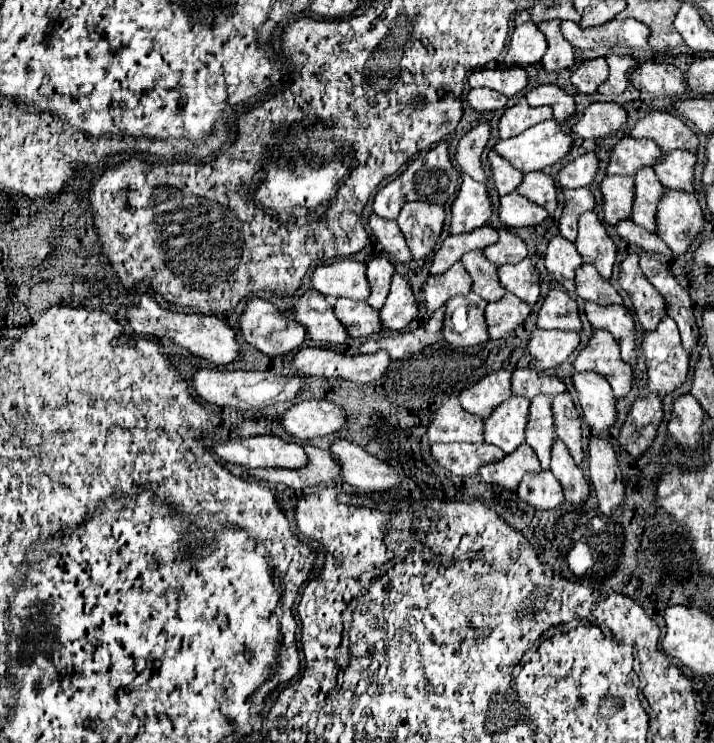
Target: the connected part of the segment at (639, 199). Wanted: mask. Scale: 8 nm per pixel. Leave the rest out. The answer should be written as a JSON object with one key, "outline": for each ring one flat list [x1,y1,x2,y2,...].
{"outline":[[644,168,642,172,638,172,638,176,634,180,636,180,636,188,634,188,636,202,634,202,632,220,638,226,646,228,648,232,658,232,656,212,658,212,658,202,666,190,652,168]]}

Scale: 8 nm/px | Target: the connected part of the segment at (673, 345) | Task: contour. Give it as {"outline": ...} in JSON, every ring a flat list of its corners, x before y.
{"outline":[[666,316,654,332,644,334,642,352,644,352,644,358,646,358,646,366,648,366,648,392,650,394,666,396,666,394,672,394,676,388,680,388,686,382,690,358,688,358,686,350,682,348,678,326,670,316]]}

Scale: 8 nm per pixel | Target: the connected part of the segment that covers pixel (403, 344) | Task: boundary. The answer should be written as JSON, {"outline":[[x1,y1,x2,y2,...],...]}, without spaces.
{"outline":[[442,306,434,316,426,322,426,328,420,326,414,332,394,332,392,336,382,336,376,340,368,340,360,346,360,354,374,354,378,350,386,350,392,360,410,358,412,354,424,350,442,340,442,324,444,324,446,306]]}

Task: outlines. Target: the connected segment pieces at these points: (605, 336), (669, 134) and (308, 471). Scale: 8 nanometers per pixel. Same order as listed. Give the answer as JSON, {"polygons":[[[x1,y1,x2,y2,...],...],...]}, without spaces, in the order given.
{"polygons":[[[594,330,588,346,580,350,574,368,576,372,596,372,604,376,618,400,632,390,632,368,620,358,618,342,610,336,610,332]],[[650,112,646,114,634,130,630,130,634,138,650,138,654,140,662,152,672,152,676,148,696,152,698,138,696,134,676,116,668,112]],[[306,446,306,454,310,456,310,464,306,468,300,468,298,472,278,468,258,468,254,472,248,470,248,474,258,480,284,484,292,490,304,490,310,486,318,486,320,482,334,482,340,476,340,464,332,458,328,450]]]}

